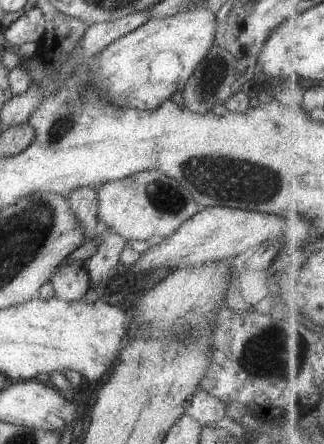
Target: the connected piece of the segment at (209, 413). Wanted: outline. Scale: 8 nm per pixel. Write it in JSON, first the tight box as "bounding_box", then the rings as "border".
{"bounding_box":[185,387,225,428],"border":[[[197,387],[192,392],[185,413],[197,421],[200,428],[216,426],[225,417],[225,406],[216,396]]]}

